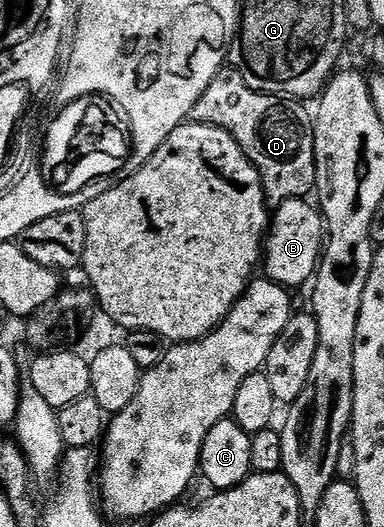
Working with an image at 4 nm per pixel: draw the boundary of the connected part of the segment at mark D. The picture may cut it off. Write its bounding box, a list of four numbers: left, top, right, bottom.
[192,66,317,206]

